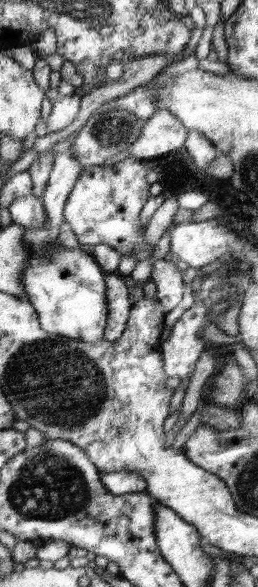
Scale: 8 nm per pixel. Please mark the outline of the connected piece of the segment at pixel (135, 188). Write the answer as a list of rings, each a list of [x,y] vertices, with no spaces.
[[[125,156],[111,166],[84,167],[64,207],[65,224],[69,224],[83,248],[105,244],[119,254],[135,254],[137,264],[153,256],[154,245],[143,246],[139,226],[139,212],[149,198],[149,184],[145,180],[147,168],[143,160]]]

